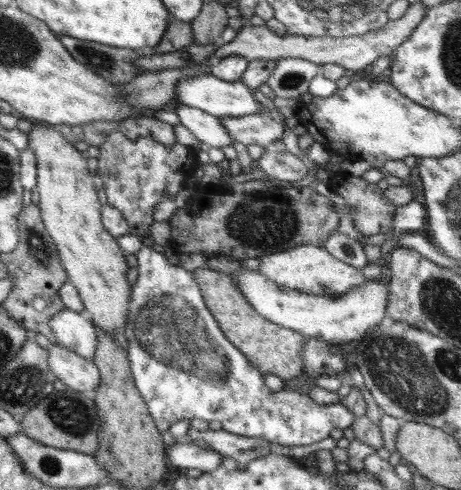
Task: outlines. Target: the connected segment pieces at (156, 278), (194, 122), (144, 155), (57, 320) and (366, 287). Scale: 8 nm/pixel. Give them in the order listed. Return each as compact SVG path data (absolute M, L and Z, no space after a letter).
M146 241L138 254L138 279L133 284L129 318L122 336L125 349L132 363L133 378L142 399L148 404L150 416L163 435L172 424L180 420L202 418L220 422L224 430L247 437L264 438L286 446L306 446L330 436L334 428L348 428L354 414L341 403L320 405L310 396L291 388L272 391L264 384L264 376L222 334L200 293L200 283L194 281L192 271L168 262L166 255L155 252Z
M173 104L171 107L180 118L180 126L186 127L205 147L222 149L235 144L220 117L188 105Z
M112 132L99 149L97 174L104 181L107 203L121 210L129 223L130 234L147 240L157 204L174 199L185 188L188 177L200 166L198 150L179 142L166 147L144 136L131 139L122 132Z
M64 309L50 318L50 329L56 337L56 343L82 357L94 360L94 351L98 345L94 324L86 313Z
M239 269L238 275L228 274L236 279L240 293L254 310L274 324L295 330L306 337L316 338L330 344L359 342L371 328L378 326L386 316L386 306L390 296L388 274L370 279L350 292L340 296L315 295L288 290L272 282L258 270Z

